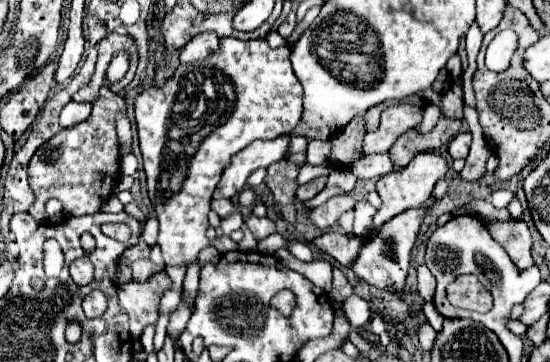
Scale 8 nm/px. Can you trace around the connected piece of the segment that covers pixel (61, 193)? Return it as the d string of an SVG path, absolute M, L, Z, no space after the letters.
M108 87L100 89L100 97L94 101L92 115L72 125L70 129L62 129L50 141L46 141L34 153L30 161L30 187L36 195L36 203L30 207L30 213L42 221L46 217L44 203L48 199L58 199L64 207L66 215L80 217L98 213L104 197L102 185L110 167L120 163L120 147L116 137L116 115L118 111L126 111L126 101L112 93Z

